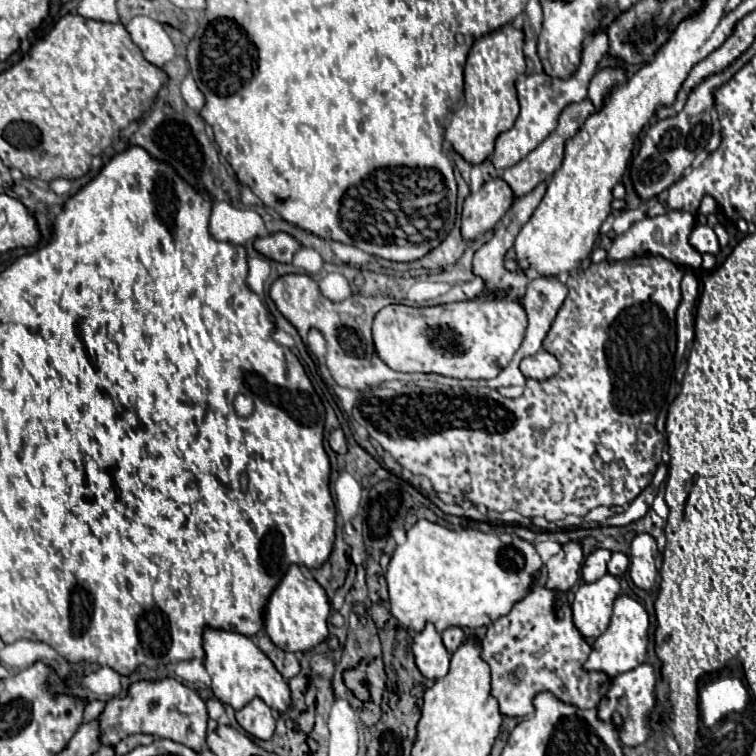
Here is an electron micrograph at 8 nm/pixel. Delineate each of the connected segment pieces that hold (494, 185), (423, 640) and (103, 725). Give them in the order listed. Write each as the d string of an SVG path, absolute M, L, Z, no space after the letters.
M500 177L484 183L478 193L468 195L462 211L462 237L472 241L490 231L512 207L514 197L510 185Z
M432 623L424 627L424 631L414 633L414 643L412 643L412 653L416 659L416 665L420 673L426 679L440 679L448 673L450 665L450 653L442 643L440 633Z
M164 677L156 681L136 681L128 687L128 693L120 697L112 697L106 703L106 709L100 713L100 731L102 743L116 745L128 735L134 733L150 733L154 737L166 737L176 743L188 745L194 751L200 751L206 743L206 703L200 695L188 689L184 683L176 681L174 677Z

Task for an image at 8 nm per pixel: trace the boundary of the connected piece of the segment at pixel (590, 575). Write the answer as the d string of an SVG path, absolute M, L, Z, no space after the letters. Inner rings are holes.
M596 549L592 551L582 567L582 577L586 583L598 581L602 575L606 575L606 565L610 561L610 551L608 549Z

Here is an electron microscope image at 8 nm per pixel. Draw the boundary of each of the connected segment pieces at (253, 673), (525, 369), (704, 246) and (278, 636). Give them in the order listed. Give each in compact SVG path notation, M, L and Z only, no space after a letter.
M204 629L204 665L208 675L212 677L212 691L222 701L232 705L234 709L242 709L248 701L254 697L260 697L266 705L270 705L274 711L284 713L290 705L290 689L284 677L276 671L274 663L256 647L256 643L236 631L224 631L224 629Z
M538 351L536 355L530 355L526 359L522 359L520 363L520 371L530 377L530 379L548 379L552 375L556 375L560 371L560 363L554 355L550 355L548 351Z
M698 225L692 233L690 233L690 245L698 251L698 253L718 253L720 245L718 245L718 237L716 233L708 227L708 225Z
M292 565L272 591L264 607L264 633L284 651L308 651L328 637L330 601L316 579L304 577L298 565Z

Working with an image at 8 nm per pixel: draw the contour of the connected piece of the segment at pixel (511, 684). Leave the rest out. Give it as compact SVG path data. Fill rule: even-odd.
M540 575L512 611L494 621L482 639L482 659L492 667L492 697L496 697L502 715L526 717L534 711L532 699L540 691L552 691L560 701L580 709L592 709L610 689L606 673L590 673L582 665L590 655L588 641L572 621L570 605L548 589Z

